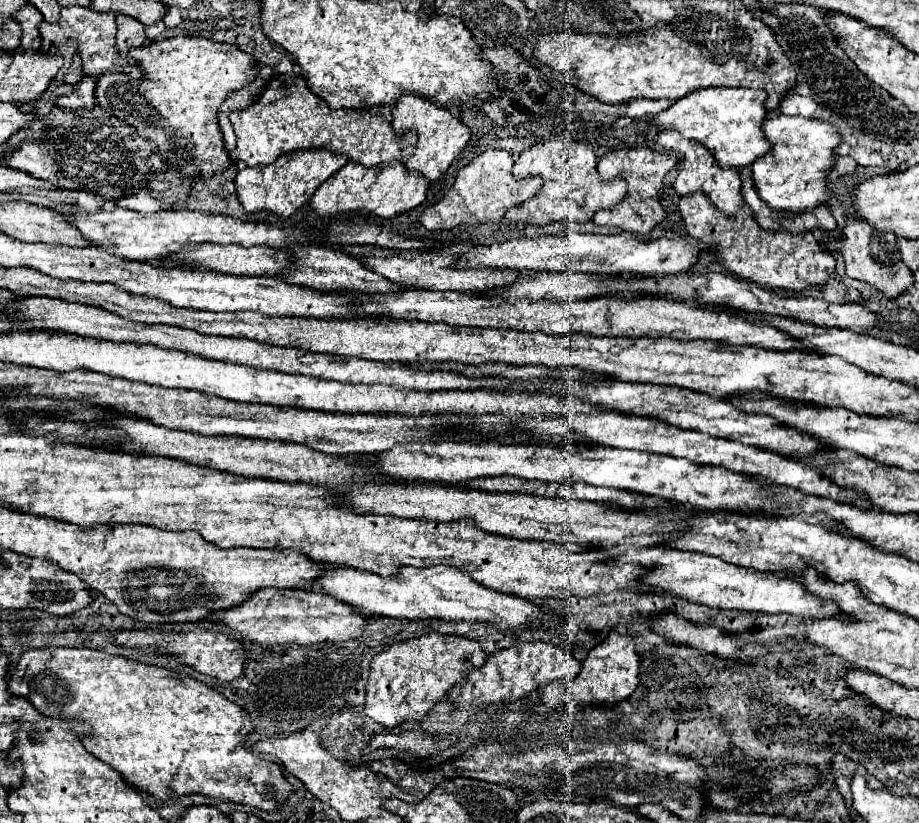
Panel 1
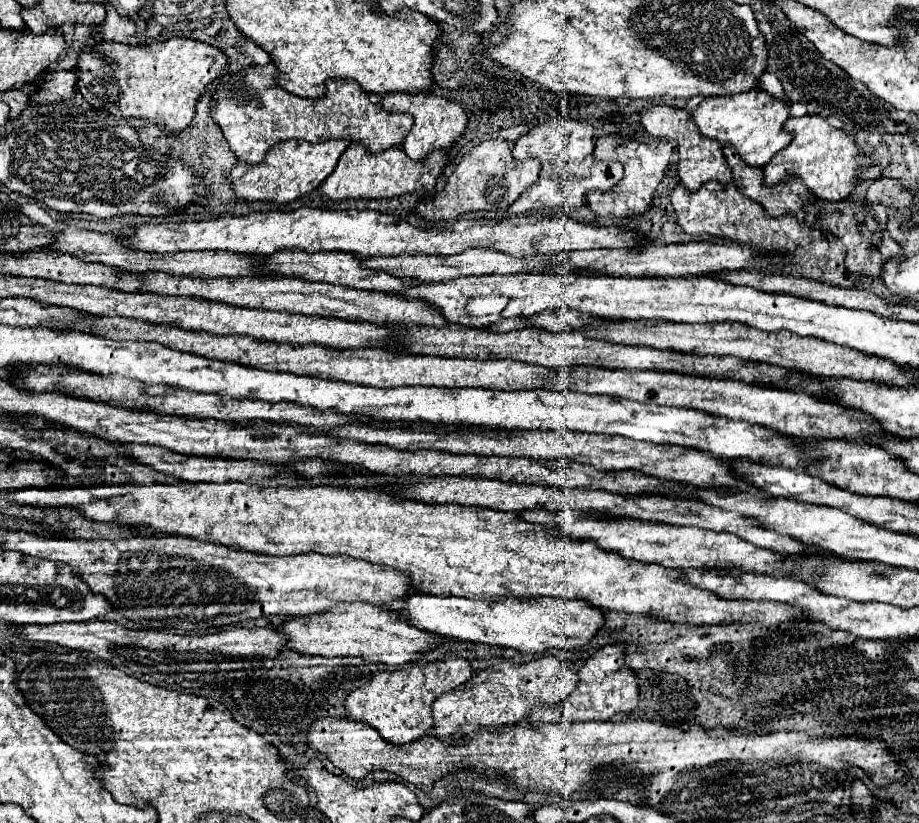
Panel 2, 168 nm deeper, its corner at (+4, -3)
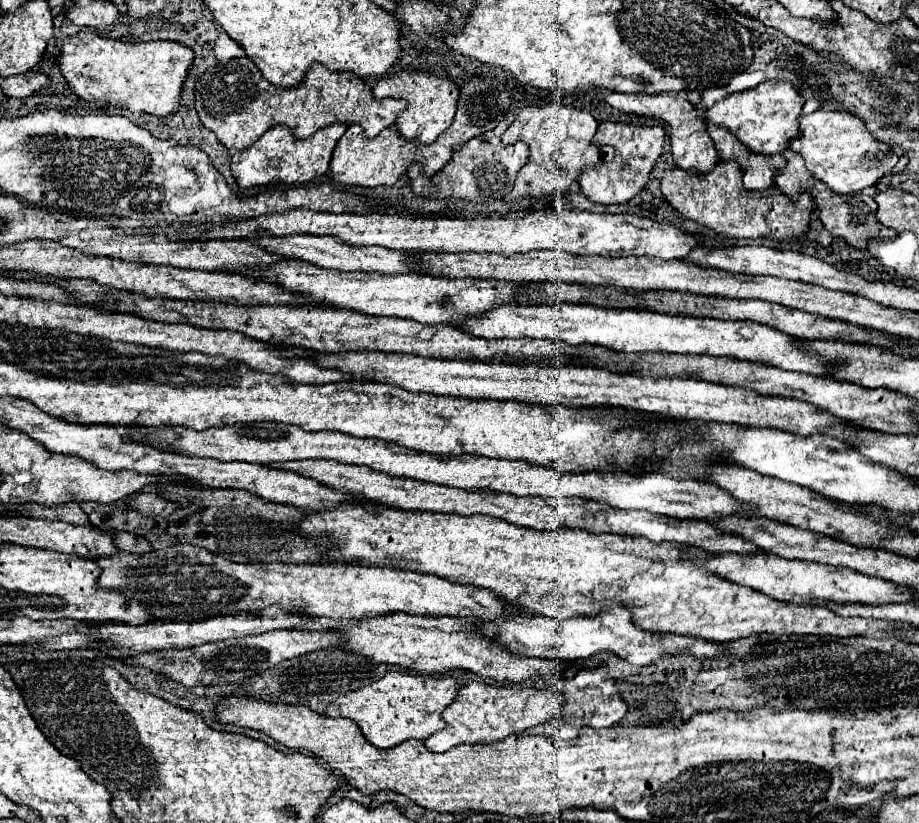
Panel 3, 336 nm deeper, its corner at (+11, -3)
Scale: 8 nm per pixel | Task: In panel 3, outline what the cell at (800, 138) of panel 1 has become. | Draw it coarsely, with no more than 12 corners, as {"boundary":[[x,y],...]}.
{"boundary":[[847,111],[801,115],[789,149],[835,193],[879,183],[899,157]]}

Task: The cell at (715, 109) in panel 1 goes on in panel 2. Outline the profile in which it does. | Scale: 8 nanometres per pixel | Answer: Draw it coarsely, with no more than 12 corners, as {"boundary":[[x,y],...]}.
{"boundary":[[762,89],[704,97],[702,137],[752,167],[790,143],[788,105]]}

